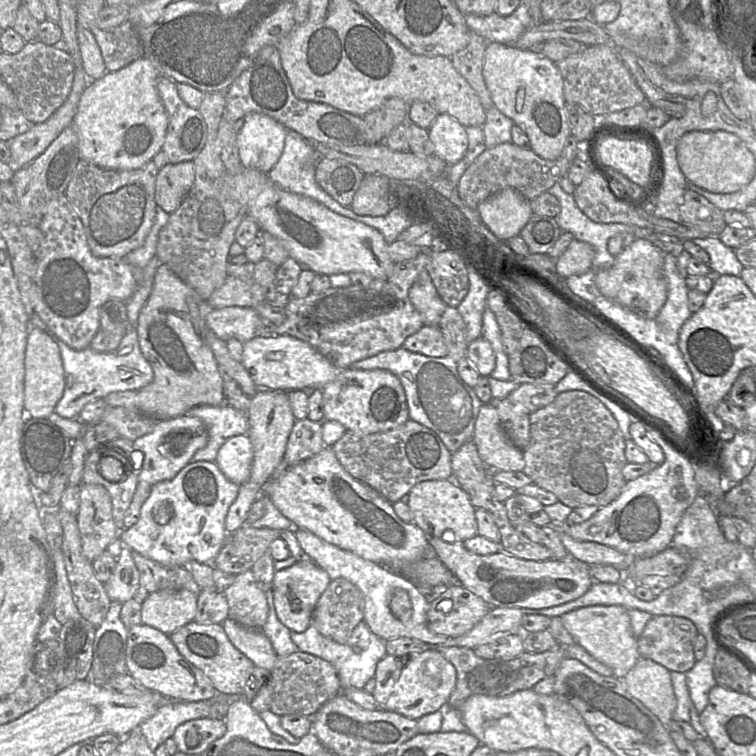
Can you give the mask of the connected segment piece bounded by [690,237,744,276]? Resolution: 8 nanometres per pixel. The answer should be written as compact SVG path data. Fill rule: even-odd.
M718 237L690 240L709 254L708 266L712 272L720 275L740 276L744 267L738 261L734 249L723 244Z

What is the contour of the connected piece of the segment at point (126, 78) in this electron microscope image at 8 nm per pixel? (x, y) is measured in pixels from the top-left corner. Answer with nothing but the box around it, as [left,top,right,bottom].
[71,56,168,170]

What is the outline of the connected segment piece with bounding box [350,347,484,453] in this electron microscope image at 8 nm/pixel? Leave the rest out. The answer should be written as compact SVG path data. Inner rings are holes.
M400 347L359 360L350 367L361 370L384 369L396 375L405 391L409 419L433 430L451 453L464 443L473 441L475 422L484 403L474 389L462 380L457 362L449 356L429 357Z

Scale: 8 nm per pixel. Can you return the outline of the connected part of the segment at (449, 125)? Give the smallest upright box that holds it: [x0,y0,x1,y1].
[428,113,468,165]

